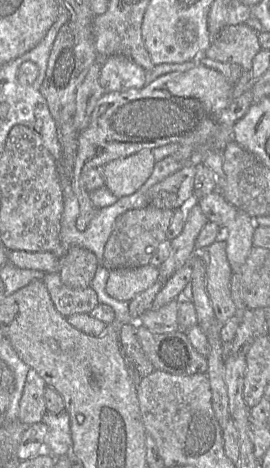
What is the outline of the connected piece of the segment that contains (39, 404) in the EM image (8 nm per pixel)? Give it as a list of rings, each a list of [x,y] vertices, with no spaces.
[[[30,368],[19,404],[18,419],[24,425],[33,425],[43,420],[47,412],[44,399],[45,388],[44,379]]]

